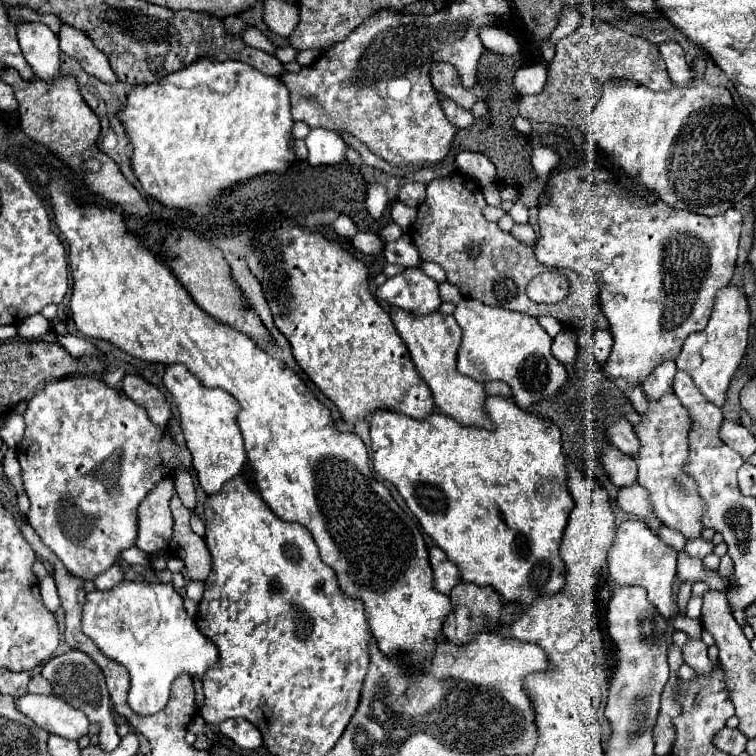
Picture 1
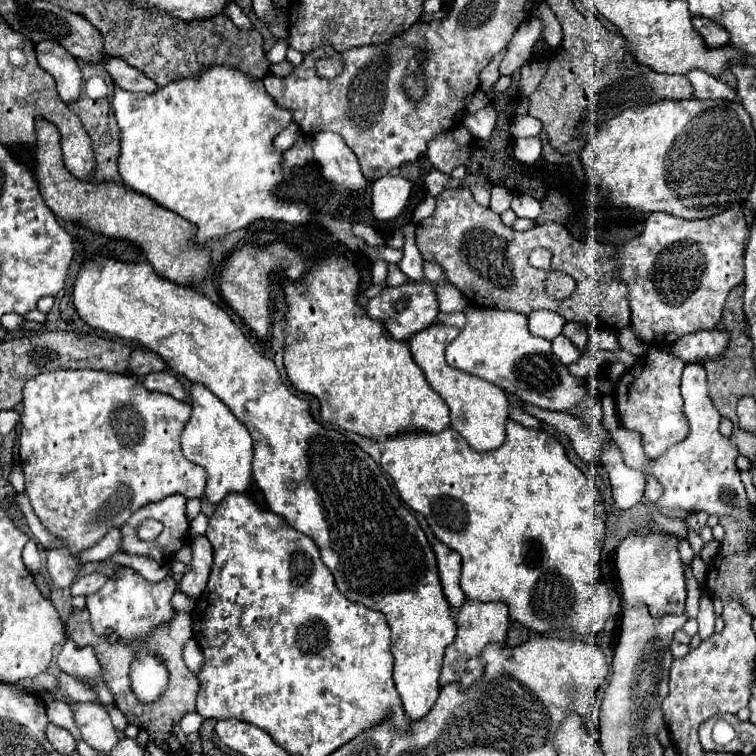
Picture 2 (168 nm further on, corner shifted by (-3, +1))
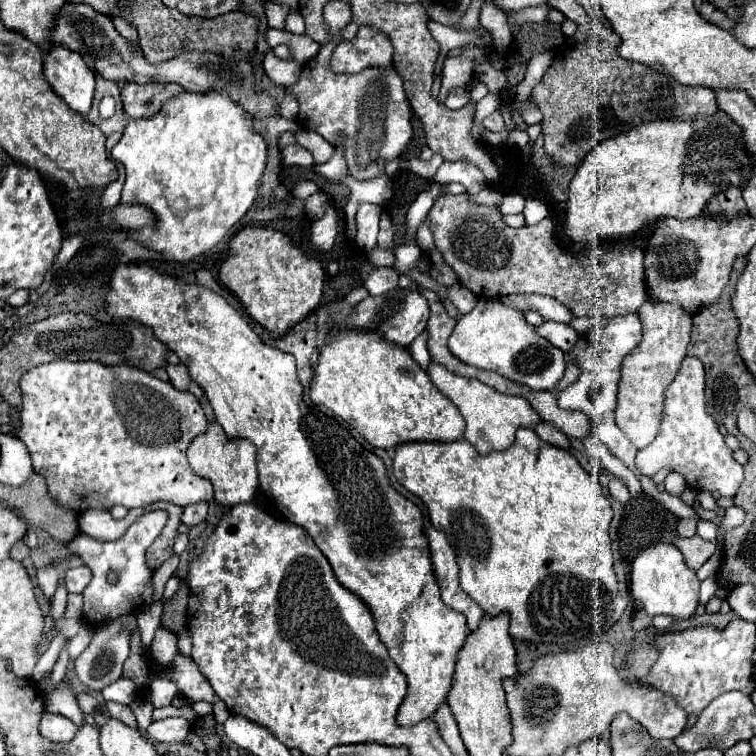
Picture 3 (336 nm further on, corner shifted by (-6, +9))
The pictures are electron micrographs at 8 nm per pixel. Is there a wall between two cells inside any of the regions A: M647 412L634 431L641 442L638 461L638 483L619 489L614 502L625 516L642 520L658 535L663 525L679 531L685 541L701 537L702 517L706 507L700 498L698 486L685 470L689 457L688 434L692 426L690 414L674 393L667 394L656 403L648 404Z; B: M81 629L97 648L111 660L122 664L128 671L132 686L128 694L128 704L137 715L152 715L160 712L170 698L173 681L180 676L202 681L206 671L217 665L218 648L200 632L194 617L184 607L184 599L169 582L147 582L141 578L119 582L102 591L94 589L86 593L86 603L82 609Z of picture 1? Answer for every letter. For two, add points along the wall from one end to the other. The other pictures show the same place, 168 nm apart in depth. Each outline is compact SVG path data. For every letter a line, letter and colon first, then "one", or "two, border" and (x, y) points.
A: two, border (637, 483), (648, 492), (649, 502), (654, 514), (663, 524)
B: one

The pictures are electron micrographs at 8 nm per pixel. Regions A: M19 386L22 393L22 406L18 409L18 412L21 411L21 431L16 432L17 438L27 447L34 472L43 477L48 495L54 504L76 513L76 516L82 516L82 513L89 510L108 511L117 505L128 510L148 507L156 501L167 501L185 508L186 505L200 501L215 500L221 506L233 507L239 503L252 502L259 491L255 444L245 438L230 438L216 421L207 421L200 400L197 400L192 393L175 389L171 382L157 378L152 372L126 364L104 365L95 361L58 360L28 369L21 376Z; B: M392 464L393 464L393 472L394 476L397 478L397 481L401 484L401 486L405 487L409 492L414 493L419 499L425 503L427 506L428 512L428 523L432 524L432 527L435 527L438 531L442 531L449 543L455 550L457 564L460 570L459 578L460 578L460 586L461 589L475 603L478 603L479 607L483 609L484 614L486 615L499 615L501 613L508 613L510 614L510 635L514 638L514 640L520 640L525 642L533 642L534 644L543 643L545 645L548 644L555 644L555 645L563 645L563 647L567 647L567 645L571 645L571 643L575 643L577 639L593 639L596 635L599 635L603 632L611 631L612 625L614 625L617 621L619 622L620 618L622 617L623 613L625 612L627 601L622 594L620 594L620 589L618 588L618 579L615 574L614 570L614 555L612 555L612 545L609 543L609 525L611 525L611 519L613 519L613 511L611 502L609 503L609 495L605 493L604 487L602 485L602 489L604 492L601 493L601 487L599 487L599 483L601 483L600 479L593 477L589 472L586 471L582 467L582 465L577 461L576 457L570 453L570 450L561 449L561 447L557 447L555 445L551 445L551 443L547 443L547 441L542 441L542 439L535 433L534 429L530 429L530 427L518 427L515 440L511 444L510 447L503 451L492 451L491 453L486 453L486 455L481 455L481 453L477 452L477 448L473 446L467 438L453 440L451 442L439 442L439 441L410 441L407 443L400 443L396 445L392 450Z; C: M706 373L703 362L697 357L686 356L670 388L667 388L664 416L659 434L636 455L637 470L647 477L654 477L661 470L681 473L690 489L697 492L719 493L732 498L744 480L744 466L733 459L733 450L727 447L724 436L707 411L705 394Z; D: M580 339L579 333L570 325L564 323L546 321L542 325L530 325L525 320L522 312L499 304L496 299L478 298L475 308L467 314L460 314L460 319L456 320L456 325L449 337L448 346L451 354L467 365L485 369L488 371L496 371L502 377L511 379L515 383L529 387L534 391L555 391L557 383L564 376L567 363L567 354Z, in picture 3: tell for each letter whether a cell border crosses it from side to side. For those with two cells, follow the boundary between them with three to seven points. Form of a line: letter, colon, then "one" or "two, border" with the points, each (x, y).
A: two, border (208, 422), (206, 429), (188, 443), (185, 455), (188, 464), (212, 485), (214, 499)
B: one
C: one
D: two, border (537, 326), (536, 330), (566, 355)

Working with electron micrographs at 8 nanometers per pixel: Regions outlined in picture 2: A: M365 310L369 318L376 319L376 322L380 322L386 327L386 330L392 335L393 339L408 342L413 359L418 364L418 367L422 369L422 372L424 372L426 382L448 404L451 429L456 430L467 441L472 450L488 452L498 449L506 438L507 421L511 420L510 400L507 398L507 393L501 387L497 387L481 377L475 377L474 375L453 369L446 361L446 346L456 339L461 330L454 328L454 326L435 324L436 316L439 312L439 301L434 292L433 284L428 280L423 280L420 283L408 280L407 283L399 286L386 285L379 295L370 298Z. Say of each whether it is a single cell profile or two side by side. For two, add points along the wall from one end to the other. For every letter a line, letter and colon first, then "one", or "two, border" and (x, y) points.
A: two, border (434, 324), (432, 323), (419, 330), (406, 341)

